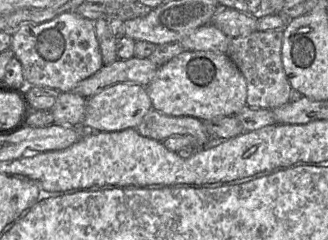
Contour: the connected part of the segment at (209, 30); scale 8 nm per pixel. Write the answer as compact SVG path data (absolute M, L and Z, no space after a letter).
M213 24L195 29L179 41L185 51L213 51L226 53L231 38Z

